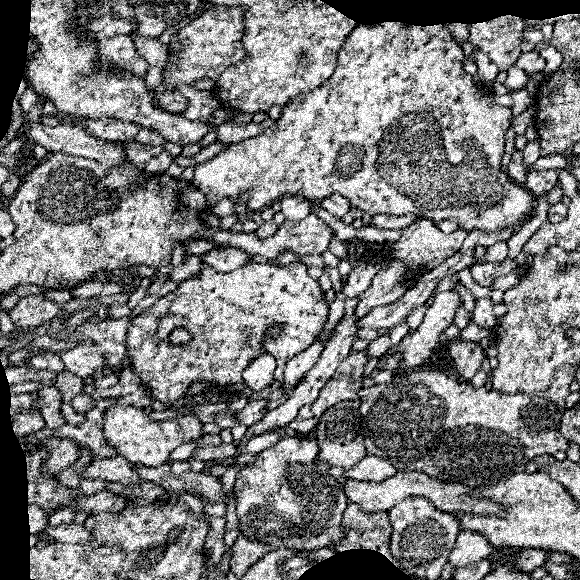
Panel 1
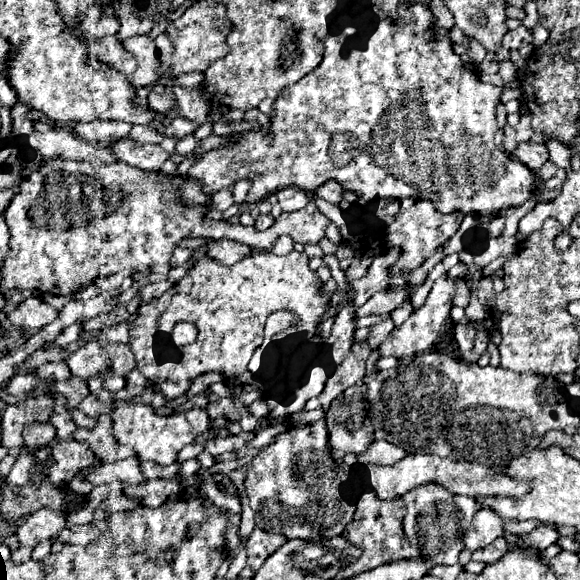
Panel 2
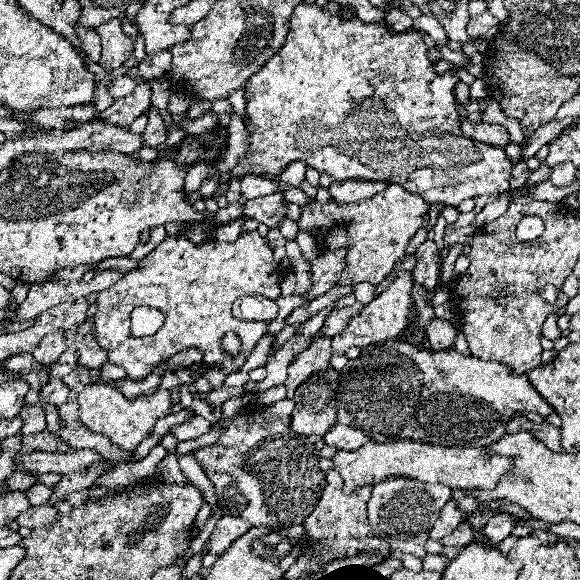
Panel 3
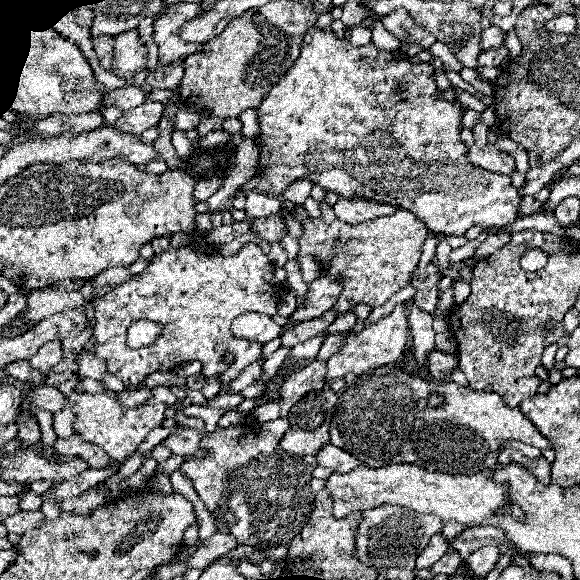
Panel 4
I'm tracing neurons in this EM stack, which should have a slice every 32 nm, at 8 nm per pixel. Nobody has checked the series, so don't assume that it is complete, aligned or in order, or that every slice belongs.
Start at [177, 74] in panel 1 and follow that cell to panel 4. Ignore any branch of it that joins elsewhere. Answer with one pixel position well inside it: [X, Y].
[167, 31]

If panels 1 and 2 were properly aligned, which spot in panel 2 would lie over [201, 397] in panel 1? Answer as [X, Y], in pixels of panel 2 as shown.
[209, 394]

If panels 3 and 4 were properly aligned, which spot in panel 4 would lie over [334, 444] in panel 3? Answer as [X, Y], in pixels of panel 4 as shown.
[326, 466]

